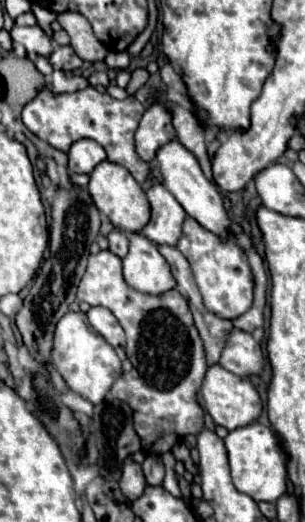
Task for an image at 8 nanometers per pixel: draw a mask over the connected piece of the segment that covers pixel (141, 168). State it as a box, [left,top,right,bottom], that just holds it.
[22,87,152,183]

